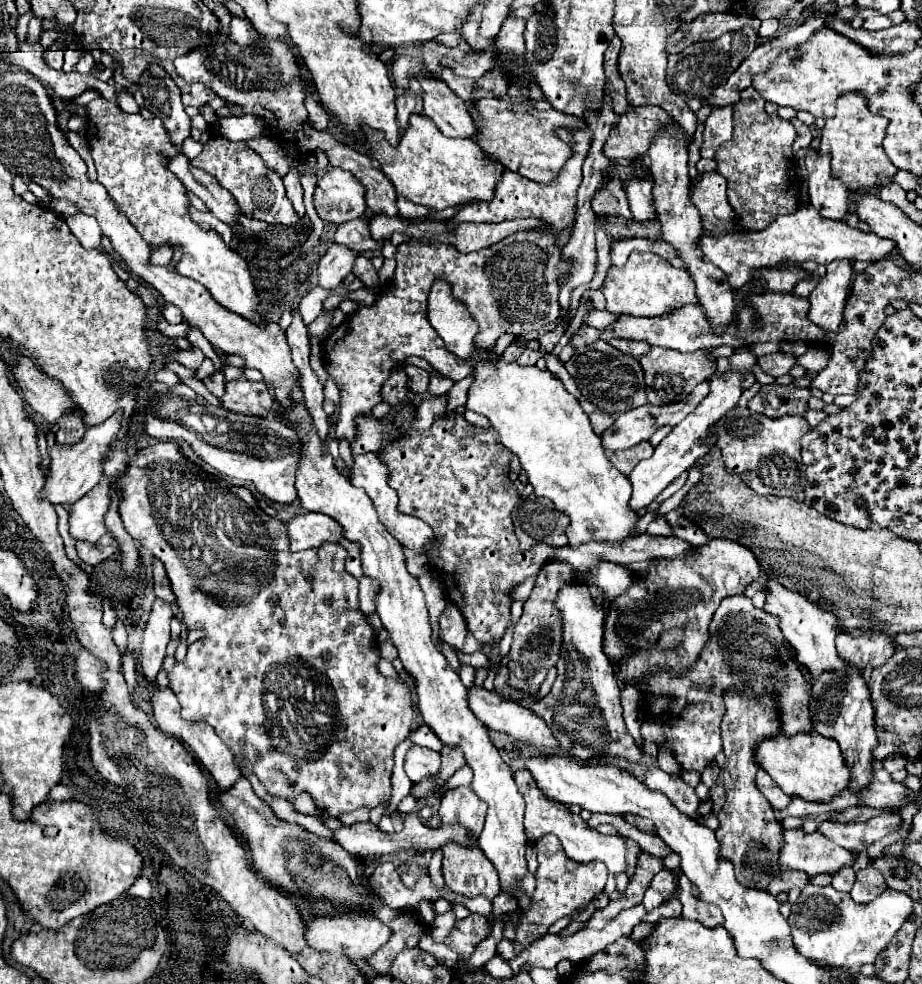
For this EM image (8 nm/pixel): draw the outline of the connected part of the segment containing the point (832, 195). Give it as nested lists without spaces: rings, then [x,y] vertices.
[[[820,150],[806,154],[806,170],[808,170],[810,204],[824,218],[842,220],[848,210],[850,198],[848,198],[846,186],[832,176],[830,156],[822,154]]]

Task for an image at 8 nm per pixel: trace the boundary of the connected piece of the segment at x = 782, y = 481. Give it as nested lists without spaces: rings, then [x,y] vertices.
[[[736,408],[728,418],[720,420],[716,430],[720,430],[716,444],[722,450],[726,470],[736,470],[756,494],[796,498],[796,494],[806,490],[808,478],[800,456],[800,440],[806,432],[812,432],[812,426],[804,418],[768,418],[764,414],[750,414],[748,410]]]

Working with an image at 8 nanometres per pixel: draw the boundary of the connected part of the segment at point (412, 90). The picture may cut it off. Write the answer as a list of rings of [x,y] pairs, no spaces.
[[[410,80],[408,90],[404,90],[398,98],[396,98],[396,108],[398,108],[398,126],[400,130],[404,130],[404,126],[408,124],[408,116],[422,112],[422,88],[418,80]]]

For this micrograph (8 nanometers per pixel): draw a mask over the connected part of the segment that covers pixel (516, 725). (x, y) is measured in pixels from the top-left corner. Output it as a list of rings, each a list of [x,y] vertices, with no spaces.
[[[474,686],[468,694],[468,700],[470,700],[470,710],[476,714],[476,718],[488,726],[490,730],[498,730],[498,732],[504,732],[508,736],[512,736],[514,740],[518,742],[524,742],[524,744],[530,744],[530,746],[536,746],[536,748],[542,748],[542,750],[550,750],[550,754],[558,752],[560,750],[560,742],[554,738],[552,730],[546,726],[546,722],[542,718],[538,718],[532,710],[528,708],[522,708],[520,704],[516,702],[510,702],[510,700],[502,700],[496,692],[488,692],[480,686]]]

